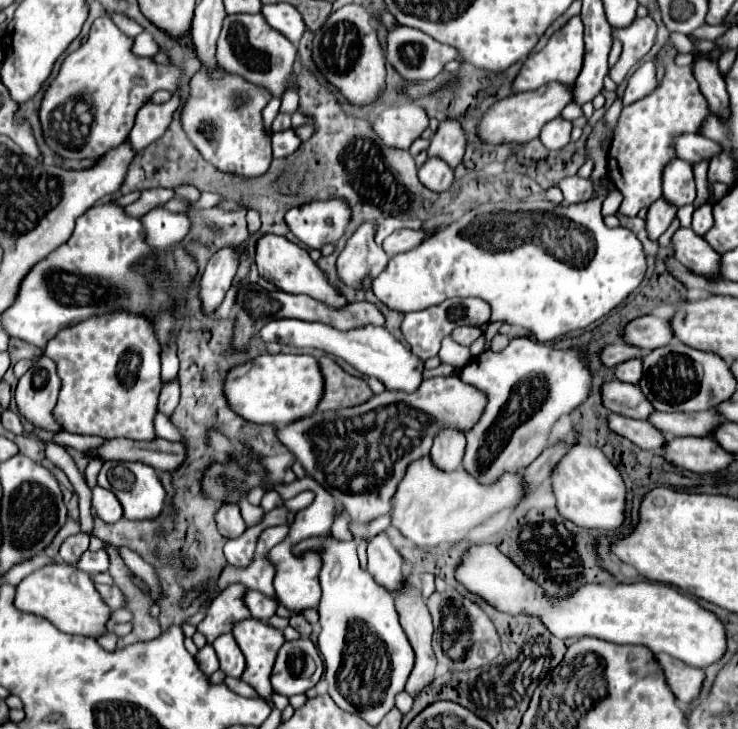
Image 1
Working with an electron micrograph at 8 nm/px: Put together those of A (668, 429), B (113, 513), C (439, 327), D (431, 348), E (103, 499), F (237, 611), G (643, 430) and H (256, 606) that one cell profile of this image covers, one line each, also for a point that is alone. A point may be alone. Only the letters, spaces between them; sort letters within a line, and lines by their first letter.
A
B E
C D
F
G
H

